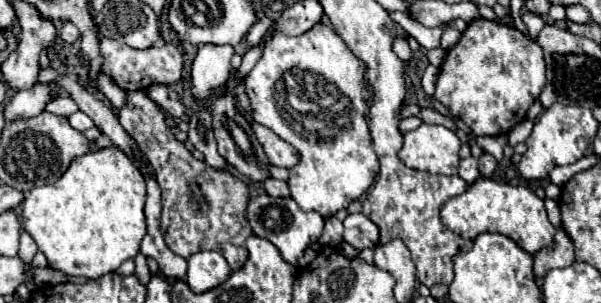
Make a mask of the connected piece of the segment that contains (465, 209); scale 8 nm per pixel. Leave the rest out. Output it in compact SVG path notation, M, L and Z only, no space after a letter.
M478 178L464 194L450 198L442 208L442 222L462 238L470 240L484 232L504 234L528 254L536 254L542 248L550 248L554 244L556 234L556 228L550 224L548 214L544 210L544 202L532 190L528 190L526 186L500 184L490 178Z

